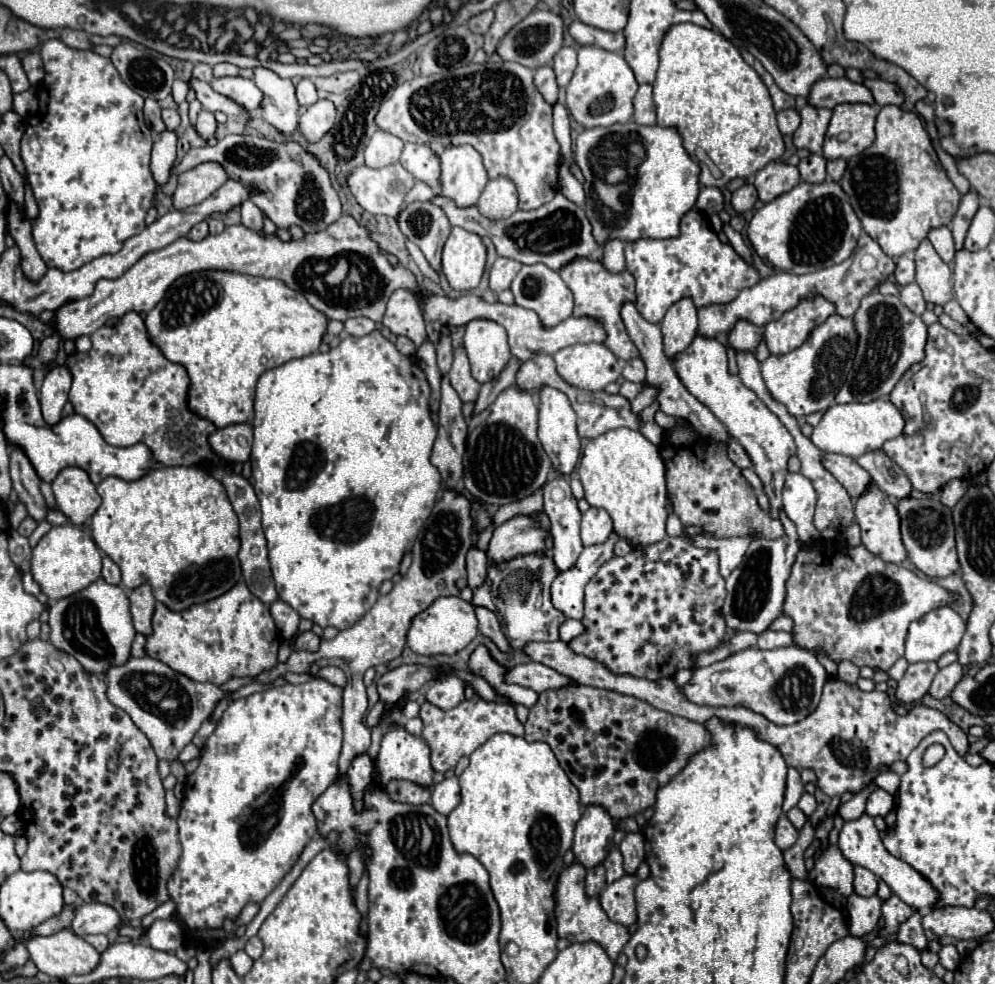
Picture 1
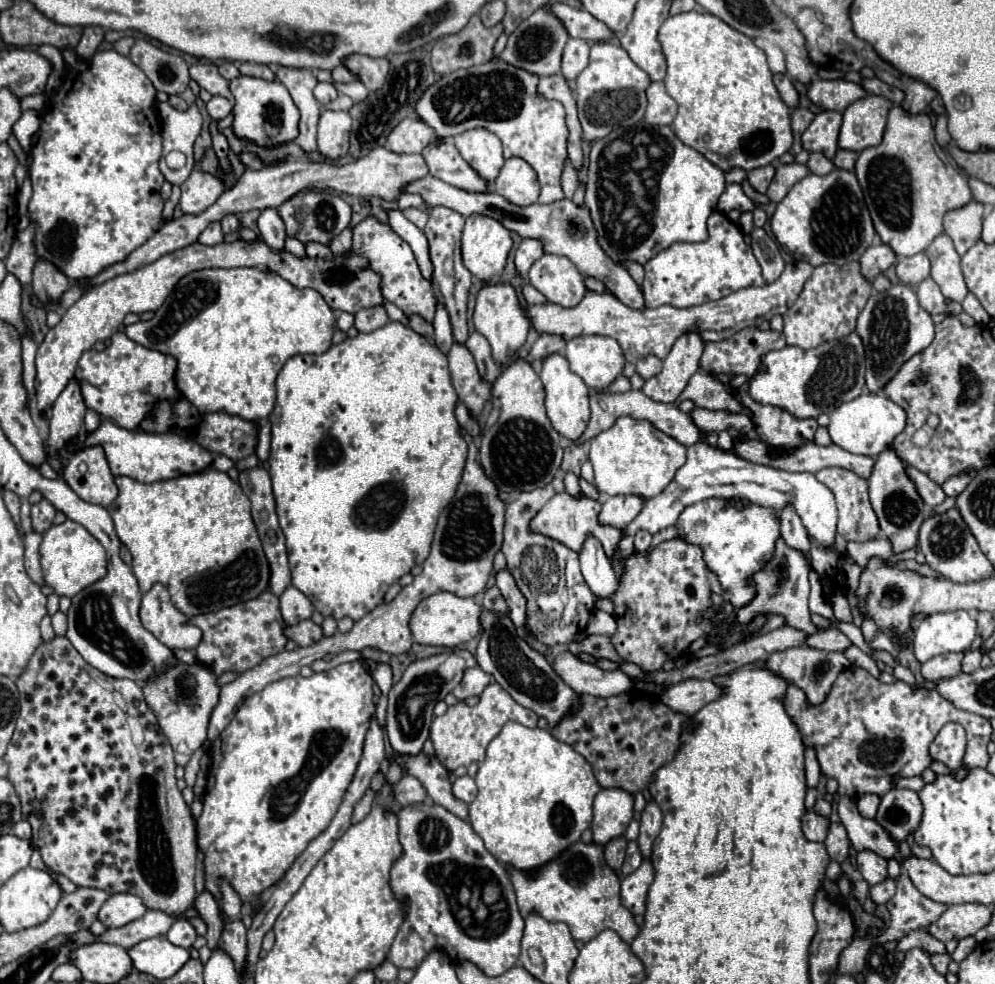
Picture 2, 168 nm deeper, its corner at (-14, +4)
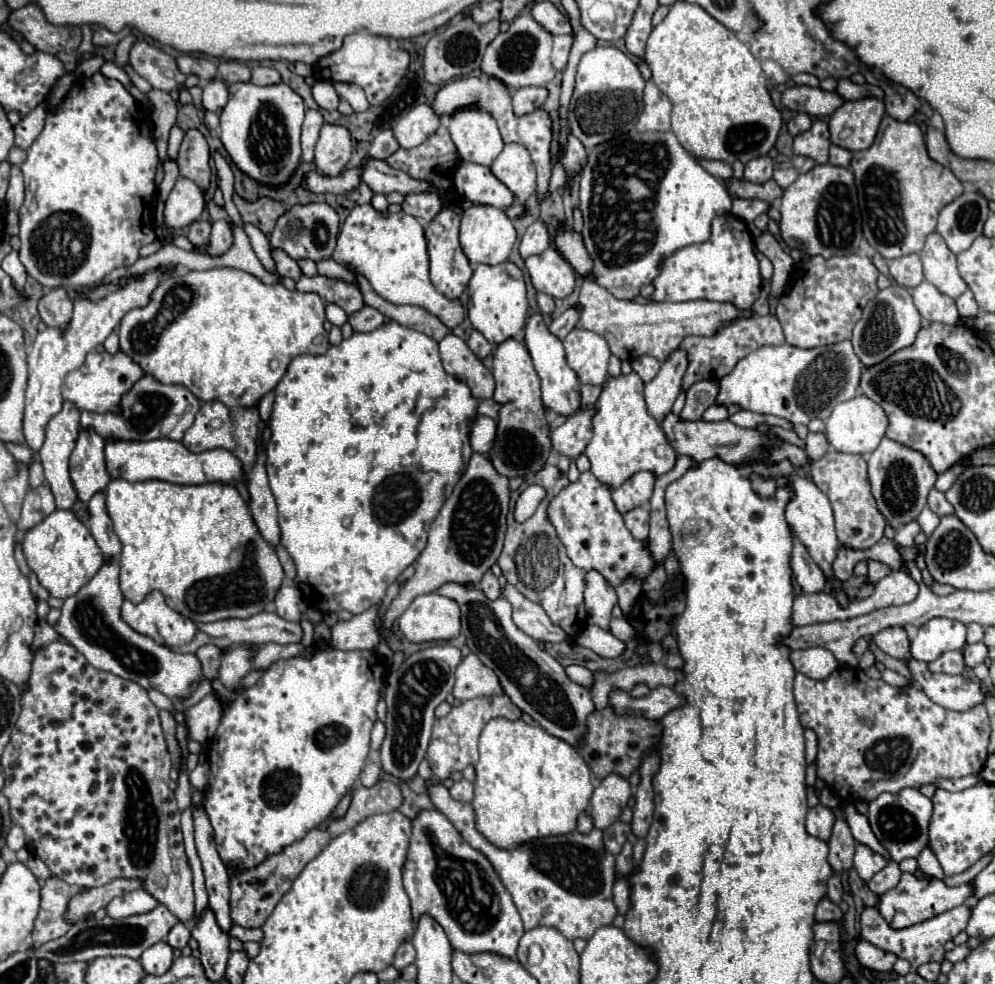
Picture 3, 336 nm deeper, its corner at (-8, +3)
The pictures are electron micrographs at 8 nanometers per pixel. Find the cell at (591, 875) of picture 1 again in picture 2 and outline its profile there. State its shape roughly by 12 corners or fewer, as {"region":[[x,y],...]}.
{"region":[[615,838],[605,846],[605,862],[621,872],[627,840]]}

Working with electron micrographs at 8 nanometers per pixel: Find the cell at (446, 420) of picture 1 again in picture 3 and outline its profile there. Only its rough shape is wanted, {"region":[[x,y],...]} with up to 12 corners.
{"region":[[449,333],[439,355],[449,375],[477,399],[495,393],[491,371],[463,339]]}

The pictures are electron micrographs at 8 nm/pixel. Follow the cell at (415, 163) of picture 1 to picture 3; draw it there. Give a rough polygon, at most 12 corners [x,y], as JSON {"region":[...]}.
{"region":[[461,163],[453,183],[473,203],[507,209],[515,195],[485,165]]}

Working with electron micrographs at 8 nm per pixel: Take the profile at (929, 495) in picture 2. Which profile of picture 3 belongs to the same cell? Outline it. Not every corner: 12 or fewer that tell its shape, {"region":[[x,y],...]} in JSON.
{"region":[[937,489],[929,493],[927,503],[939,517],[951,515],[953,505]]}

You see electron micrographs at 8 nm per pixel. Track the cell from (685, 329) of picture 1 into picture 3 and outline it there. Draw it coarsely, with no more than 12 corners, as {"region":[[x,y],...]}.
{"region":[[673,351],[645,383],[645,403],[657,421],[681,393],[685,355]]}

